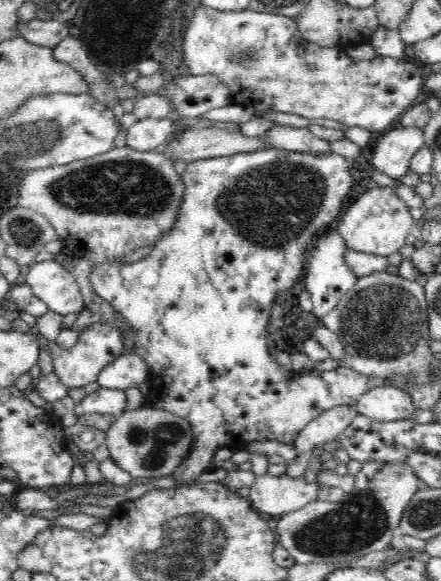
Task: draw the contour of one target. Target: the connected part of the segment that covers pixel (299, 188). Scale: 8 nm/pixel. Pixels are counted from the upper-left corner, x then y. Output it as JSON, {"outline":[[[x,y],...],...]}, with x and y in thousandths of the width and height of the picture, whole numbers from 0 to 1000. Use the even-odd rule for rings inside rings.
{"outline":[[[596,255],[583,256],[583,260],[551,260],[551,263],[533,263],[533,267],[510,267],[510,270],[485,270],[478,274],[454,274],[451,277],[431,279],[417,291],[410,294],[413,310],[420,317],[420,336],[417,344],[413,346],[410,363],[404,367],[404,379],[395,384],[395,392],[370,403],[363,408],[363,413],[356,415],[345,429],[345,437],[329,446],[315,448],[315,451],[297,453],[297,454],[274,454],[270,460],[261,456],[234,454],[234,456],[218,456],[204,472],[204,485],[209,487],[213,503],[229,511],[229,515],[238,515],[245,518],[261,534],[277,539],[288,547],[288,558],[297,561],[297,568],[306,571],[306,590],[311,590],[311,604],[308,609],[322,613],[333,623],[333,630],[340,630],[342,645],[338,652],[338,661],[329,670],[331,683],[333,683],[333,699],[342,704],[370,704],[374,707],[388,709],[406,718],[420,719],[429,726],[433,733],[433,750],[438,750],[435,769],[429,780],[429,785],[406,804],[390,814],[390,819],[406,828],[406,831],[422,833],[429,828],[438,828],[447,818],[456,818],[460,811],[474,811],[478,807],[478,795],[481,790],[488,787],[488,781],[494,775],[506,773],[506,769],[524,769],[528,776],[544,776],[558,775],[560,766],[574,761],[594,761],[601,757],[624,757],[633,762],[644,762],[644,766],[660,766],[662,769],[669,766],[671,752],[676,745],[696,731],[703,730],[714,719],[721,719],[728,713],[735,713],[744,704],[755,704],[755,701],[776,699],[776,697],[807,697],[814,692],[814,687],[839,673],[841,670],[850,670],[855,666],[896,666],[900,670],[909,670],[916,676],[930,678],[946,661],[941,657],[932,657],[932,651],[925,654],[930,656],[927,661],[914,654],[914,651],[889,651],[887,654],[878,651],[850,651],[839,647],[819,645],[819,642],[796,635],[780,632],[778,628],[764,632],[764,635],[755,635],[748,639],[707,639],[707,640],[664,640],[660,635],[642,635],[637,628],[626,621],[619,611],[610,606],[608,601],[608,568],[605,561],[610,559],[610,547],[615,546],[615,534],[617,534],[617,522],[624,515],[628,504],[642,504],[646,497],[655,497],[655,494],[664,494],[664,489],[678,480],[678,473],[683,473],[683,466],[687,466],[687,456],[692,456],[692,446],[696,444],[696,418],[705,418],[710,415],[710,404],[728,394],[728,391],[741,391],[746,384],[760,384],[760,377],[769,373],[769,363],[773,363],[773,353],[778,353],[778,339],[785,337],[787,330],[794,329],[796,318],[800,318],[800,301],[796,299],[796,289],[800,287],[800,281],[791,279],[778,267],[762,265],[751,260],[741,260],[741,263],[687,263],[678,260],[655,260],[653,256],[628,256],[628,255]]]}

